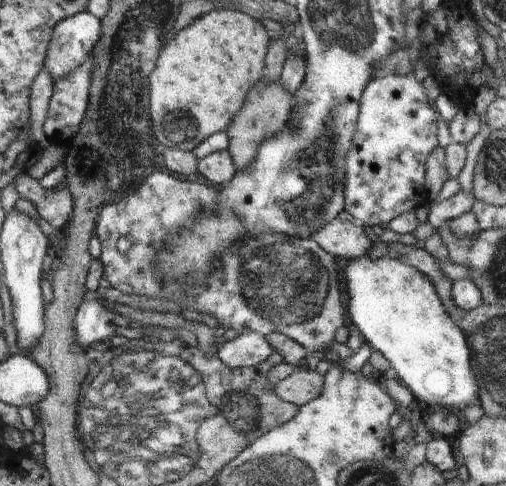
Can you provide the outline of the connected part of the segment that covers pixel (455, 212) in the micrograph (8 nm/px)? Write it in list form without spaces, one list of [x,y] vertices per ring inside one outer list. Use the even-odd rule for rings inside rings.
[[[460,189],[457,194],[445,198],[441,203],[431,204],[428,208],[427,222],[438,231],[445,222],[473,210],[474,203],[473,191],[470,193]]]

